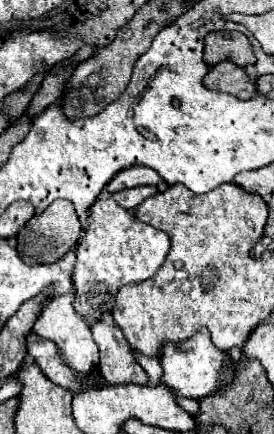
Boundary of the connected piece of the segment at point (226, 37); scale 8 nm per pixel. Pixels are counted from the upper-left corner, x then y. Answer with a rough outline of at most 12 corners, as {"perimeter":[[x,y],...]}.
{"perimeter":[[210,32],[204,62],[230,60],[240,68],[256,64],[240,32]]}

